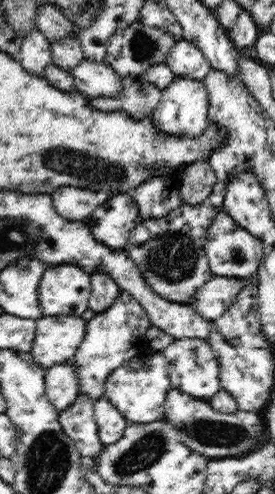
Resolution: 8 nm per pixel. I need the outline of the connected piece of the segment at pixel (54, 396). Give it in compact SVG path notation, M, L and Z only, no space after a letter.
M71 360L46 369L45 393L56 410L63 411L74 404L80 393L80 381Z

